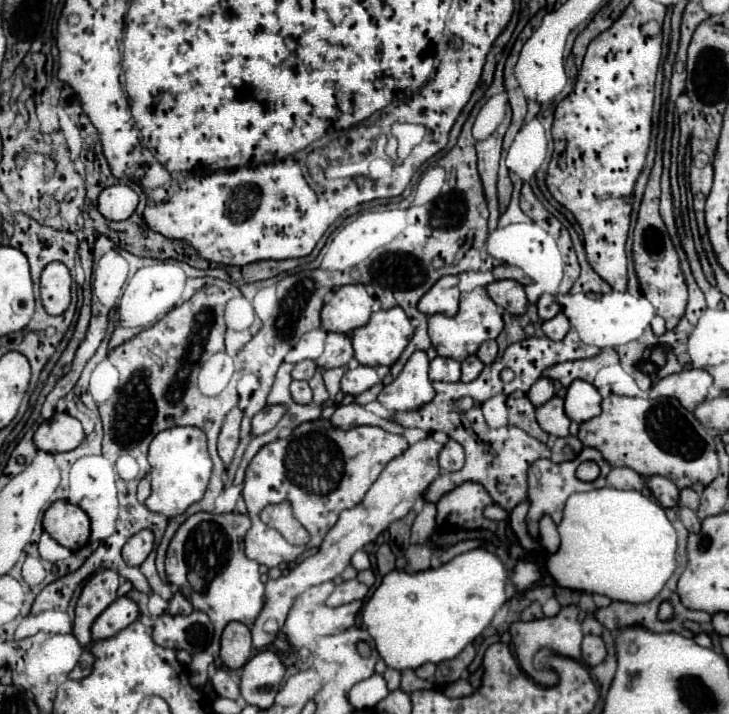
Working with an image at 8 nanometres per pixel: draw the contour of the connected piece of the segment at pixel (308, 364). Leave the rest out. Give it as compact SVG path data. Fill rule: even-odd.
M302 360L302 362L298 362L298 364L294 366L292 378L294 378L294 380L310 380L310 378L314 376L314 372L316 372L314 360Z

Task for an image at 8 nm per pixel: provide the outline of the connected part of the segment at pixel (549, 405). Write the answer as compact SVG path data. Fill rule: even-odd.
M554 396L540 408L536 408L536 420L540 428L552 436L568 436L570 418L564 412L564 400L560 396Z

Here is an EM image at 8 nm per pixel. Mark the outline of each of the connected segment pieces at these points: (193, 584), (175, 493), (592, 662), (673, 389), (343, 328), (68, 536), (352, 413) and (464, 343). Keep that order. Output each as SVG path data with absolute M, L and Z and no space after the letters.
M198 512L192 514L174 534L168 554L166 554L166 576L168 582L174 584L196 610L202 610L210 616L214 624L214 636L218 638L224 630L224 626L232 620L242 622L246 626L252 626L256 616L262 610L264 604L264 584L260 582L260 564L254 560L248 560L244 554L244 536L250 528L250 518L246 514L210 514L210 512Z
M182 426L158 432L150 444L148 462L152 466L150 470L152 494L146 500L150 512L172 518L186 512L192 504L202 500L212 472L212 460L206 450L206 436L200 428Z
M584 636L584 642L582 642L582 662L590 668L598 666L600 662L604 662L606 658L606 646L602 642L600 636Z
M682 370L678 374L670 374L666 378L656 380L650 390L650 398L672 396L678 398L684 408L692 410L706 400L710 384L712 376L706 370Z
M348 284L334 292L322 308L322 328L326 332L350 334L370 320L374 298L366 292L364 284Z
M54 502L44 514L44 530L68 550L78 550L90 538L90 520L80 506Z
M356 402L346 404L346 406L338 406L336 412L332 414L330 422L336 428L344 428L344 430L354 428L354 426L362 426L362 424L368 424L368 426L380 426L386 432L392 432L392 434L404 434L404 428L400 424L394 424L392 420L380 418L380 416L368 412L364 406L356 404Z
M476 288L472 292L460 294L460 310L454 318L448 318L444 314L434 314L428 318L428 334L438 356L454 358L458 362L476 354L478 346L484 340L494 340L502 332L502 326L504 324L502 324L502 316L498 314L498 306L490 300L486 288Z

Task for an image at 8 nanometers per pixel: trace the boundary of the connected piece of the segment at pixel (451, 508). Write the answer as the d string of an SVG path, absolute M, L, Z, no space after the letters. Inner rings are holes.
M474 482L462 484L448 492L438 504L436 516L436 530L442 524L452 524L458 528L466 530L494 530L494 524L491 520L486 520L482 516L482 510L492 504L492 498L488 492Z

